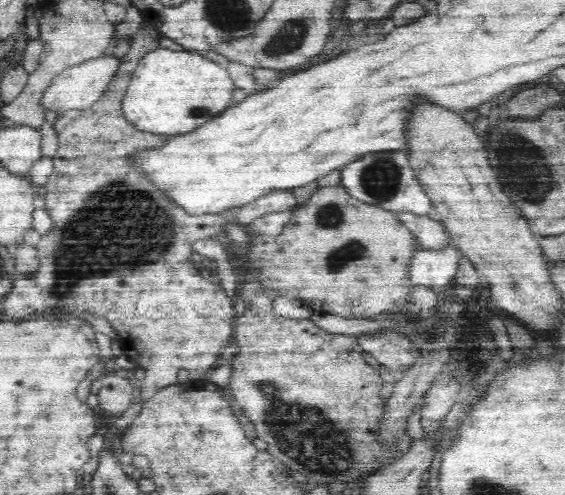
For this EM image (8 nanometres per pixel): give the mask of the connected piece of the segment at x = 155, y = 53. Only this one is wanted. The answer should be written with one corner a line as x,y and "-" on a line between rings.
145,50
122,98
122,116
137,130
177,134
177,130
193,130
201,118
211,118
229,106
236,88
224,66
195,51

